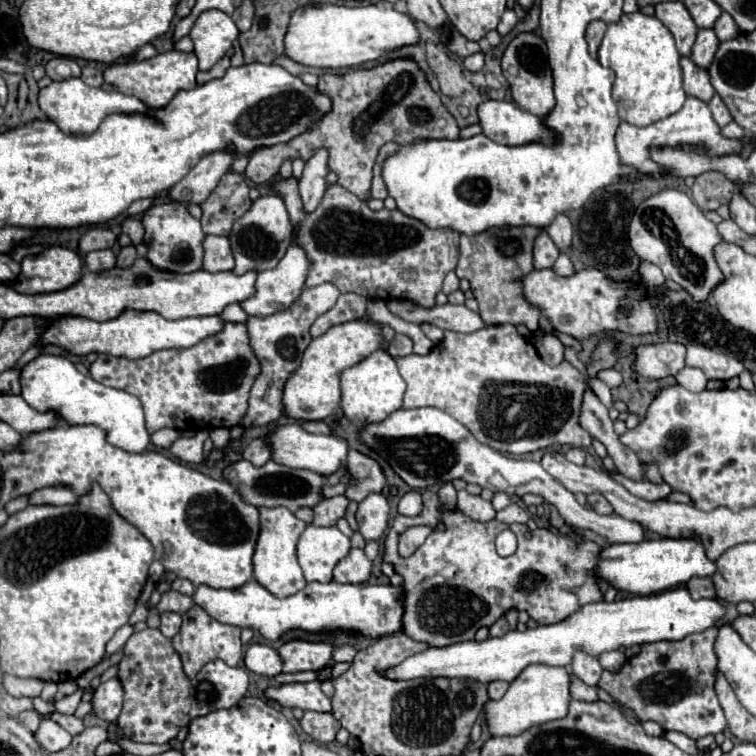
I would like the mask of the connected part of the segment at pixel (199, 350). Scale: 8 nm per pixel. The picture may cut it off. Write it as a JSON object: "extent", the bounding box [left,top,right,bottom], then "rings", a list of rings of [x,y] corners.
{"extent":[89,322,261,434],"rings":[[[227,322],[225,328],[221,332],[217,332],[217,336],[209,336],[191,348],[159,350],[159,352],[153,352],[151,356],[145,356],[139,360],[99,354],[97,360],[91,364],[89,372],[91,372],[93,380],[97,380],[105,386],[119,388],[119,390],[125,390],[125,392],[137,396],[145,410],[147,432],[153,434],[161,428],[175,428],[181,432],[185,432],[185,430],[199,432],[199,430],[209,430],[209,428],[219,428],[219,426],[223,426],[223,428],[237,426],[247,412],[249,390],[251,390],[255,378],[259,376],[261,368],[259,368],[255,354],[249,348],[249,336],[247,336],[245,324]]]}

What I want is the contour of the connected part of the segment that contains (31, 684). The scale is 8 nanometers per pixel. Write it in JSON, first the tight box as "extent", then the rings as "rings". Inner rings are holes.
{"extent":[3,676,43,696],"rings":[[[3,676],[3,686],[11,696],[39,696],[43,690],[43,680],[37,678],[17,678]]]}

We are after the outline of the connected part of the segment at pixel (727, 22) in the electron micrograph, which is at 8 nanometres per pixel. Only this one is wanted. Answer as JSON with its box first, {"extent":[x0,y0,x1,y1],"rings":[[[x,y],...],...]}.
{"extent":[713,12,739,40],"rings":[[[723,12],[723,14],[719,16],[719,20],[717,20],[717,24],[713,26],[713,30],[715,30],[715,34],[717,34],[719,40],[731,40],[731,38],[735,38],[735,36],[739,34],[739,28],[737,28],[735,20],[733,20],[727,12]]]}

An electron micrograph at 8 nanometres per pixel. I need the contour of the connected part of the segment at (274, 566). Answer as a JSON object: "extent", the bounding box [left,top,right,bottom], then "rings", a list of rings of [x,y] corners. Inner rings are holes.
{"extent":[253,506,307,598],"rings":[[[285,506],[259,508],[259,520],[261,520],[261,530],[257,538],[257,548],[253,552],[253,578],[277,598],[285,598],[303,590],[307,582],[299,568],[295,546],[299,534],[305,530],[305,522],[295,518],[295,514]]]}

